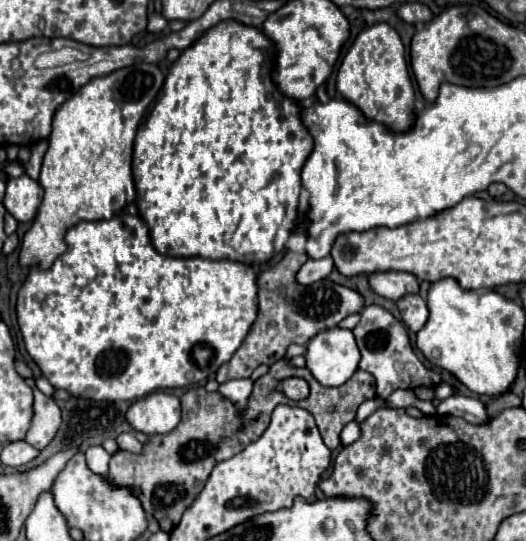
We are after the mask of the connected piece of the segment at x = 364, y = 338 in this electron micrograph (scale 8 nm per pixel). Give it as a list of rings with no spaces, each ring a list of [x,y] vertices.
[[[365,306],[361,310],[361,320],[353,330],[355,340],[361,350],[361,362],[359,368],[373,374],[377,380],[377,396],[387,398],[397,388],[415,390],[415,388],[435,388],[441,382],[439,372],[433,372],[423,366],[423,362],[417,358],[409,344],[407,328],[403,322],[399,322],[389,310],[381,306]]]

